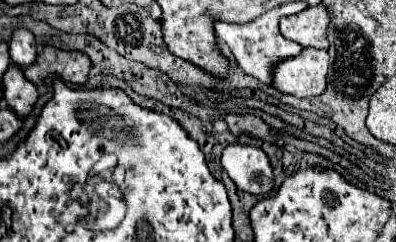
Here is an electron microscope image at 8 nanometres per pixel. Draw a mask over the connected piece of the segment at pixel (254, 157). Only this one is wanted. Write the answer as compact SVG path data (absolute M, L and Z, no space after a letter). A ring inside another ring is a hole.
M227 144L221 154L221 166L243 192L265 194L273 188L273 172L267 154L257 146Z

